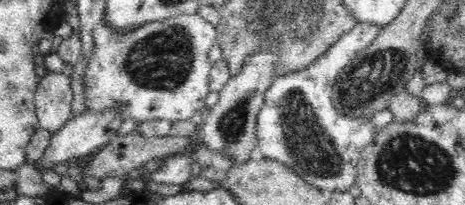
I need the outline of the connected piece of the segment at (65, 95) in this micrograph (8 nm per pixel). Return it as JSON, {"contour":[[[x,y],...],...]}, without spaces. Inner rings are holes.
{"contour":[[[43,70],[36,90],[35,109],[38,127],[53,134],[72,116],[71,78],[62,71]]]}

